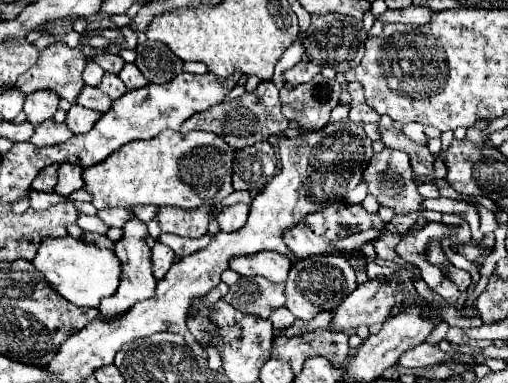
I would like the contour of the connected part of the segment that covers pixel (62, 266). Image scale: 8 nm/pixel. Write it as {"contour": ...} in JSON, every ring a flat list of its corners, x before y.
{"contour":[[69,235,43,239,31,263,35,265,37,271,45,275,45,281,51,289,63,295,73,305,97,307,103,297,113,295,119,287,119,275,121,275,119,259,107,249,99,249]]}

